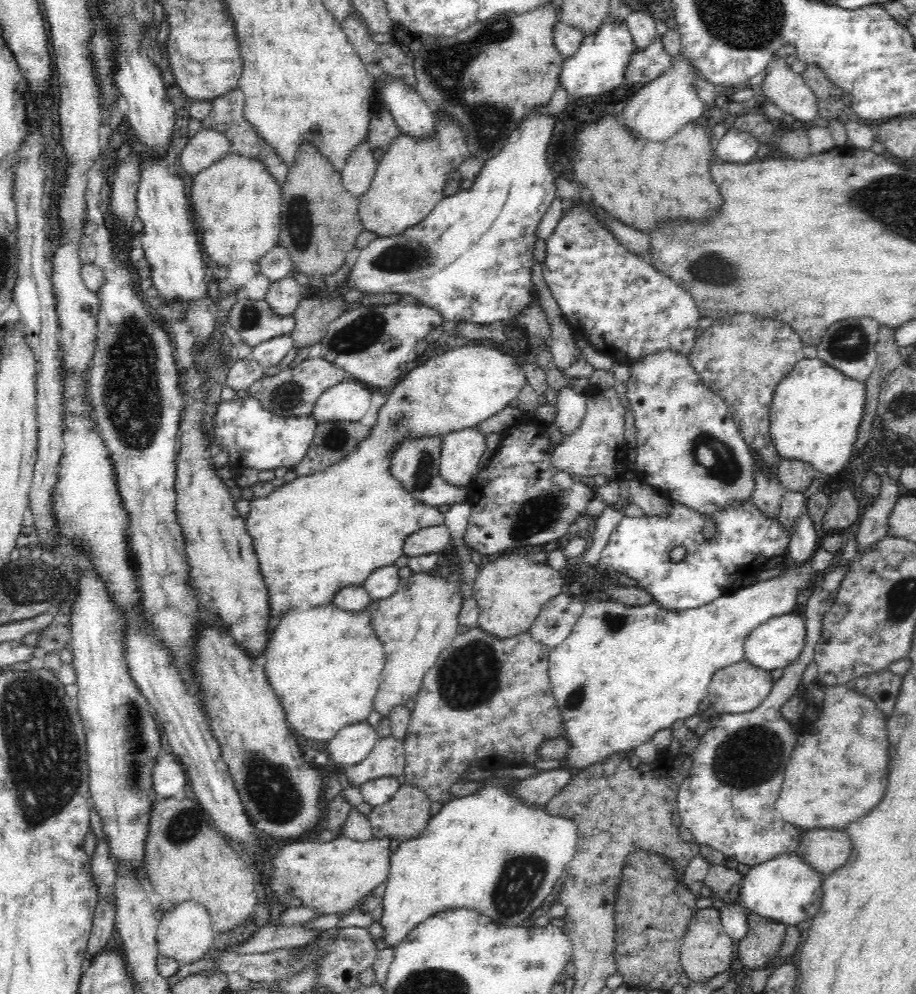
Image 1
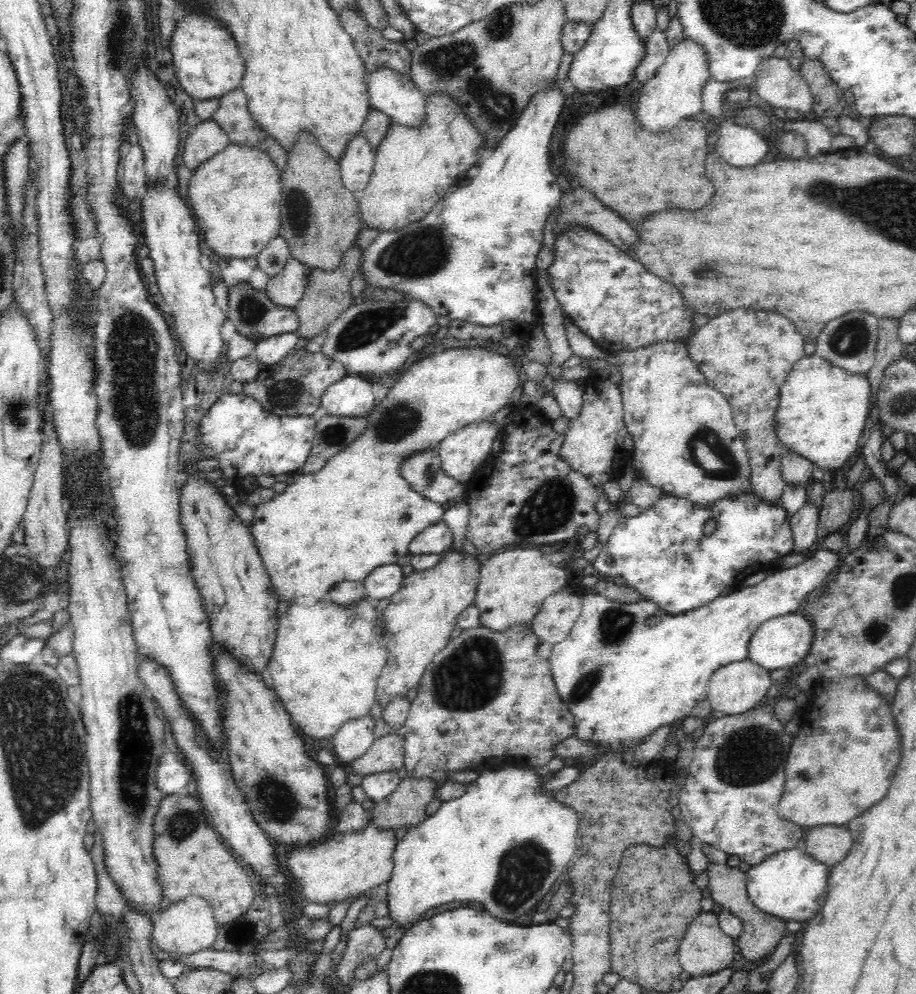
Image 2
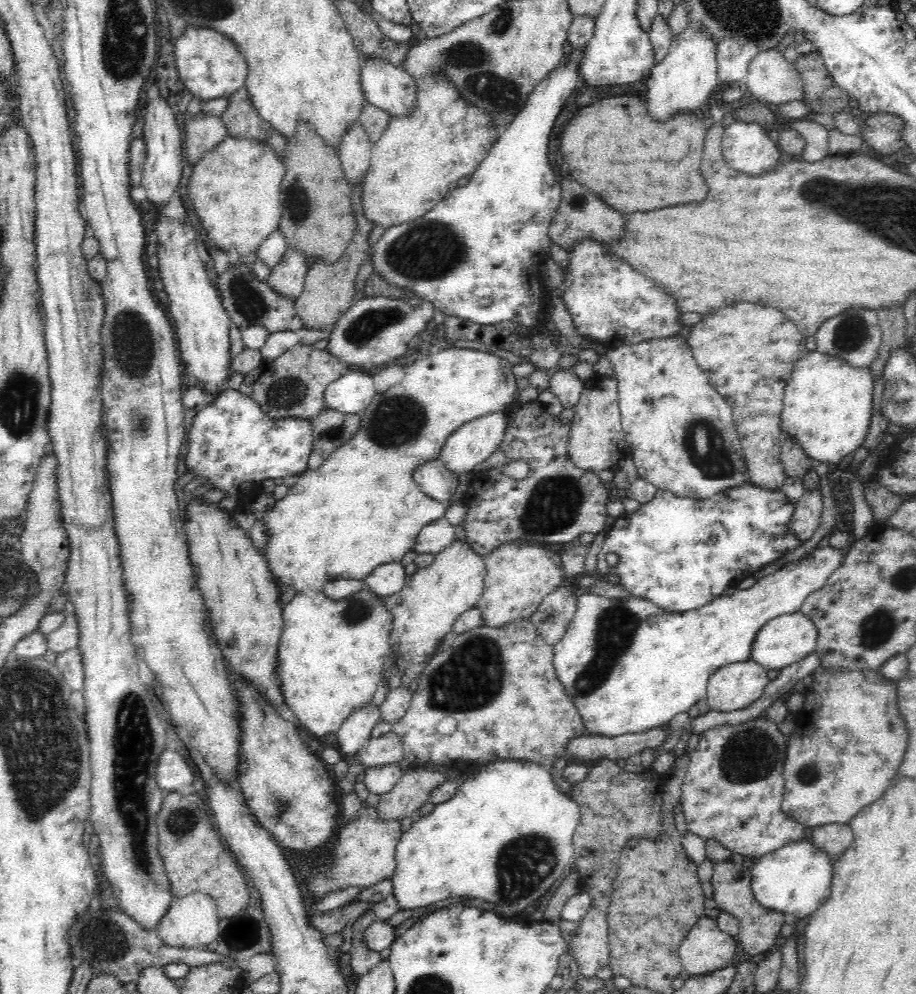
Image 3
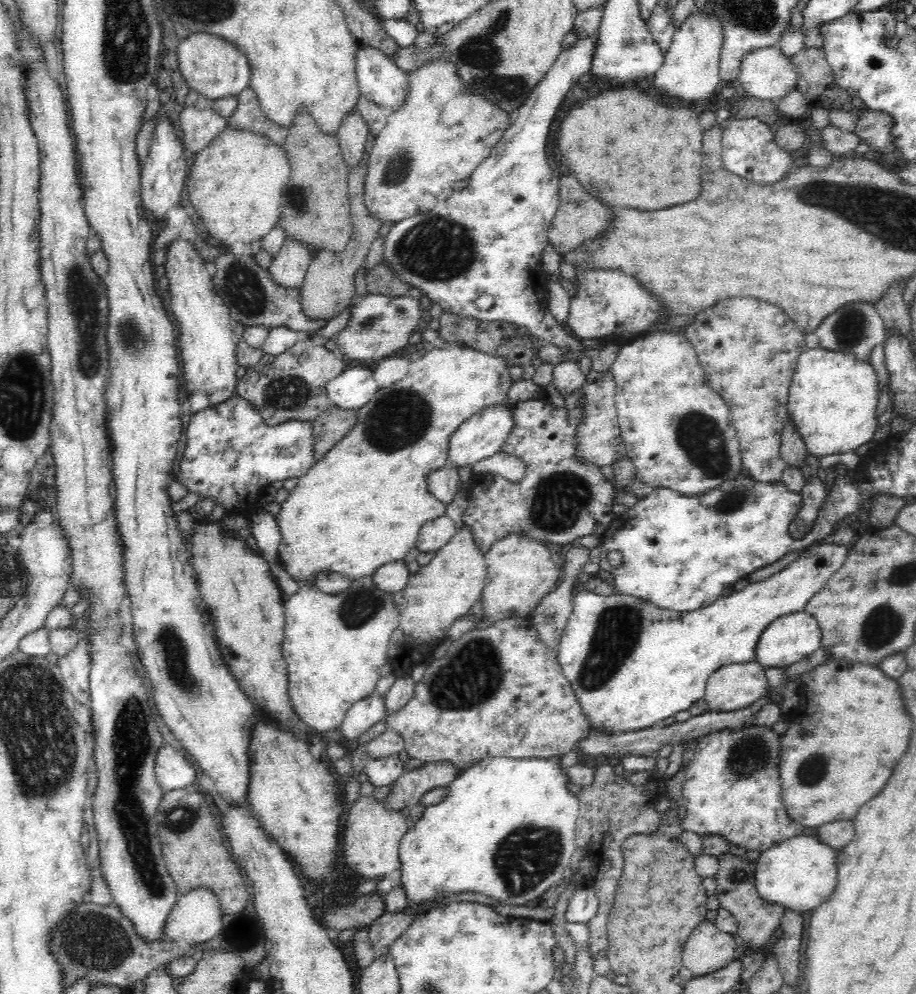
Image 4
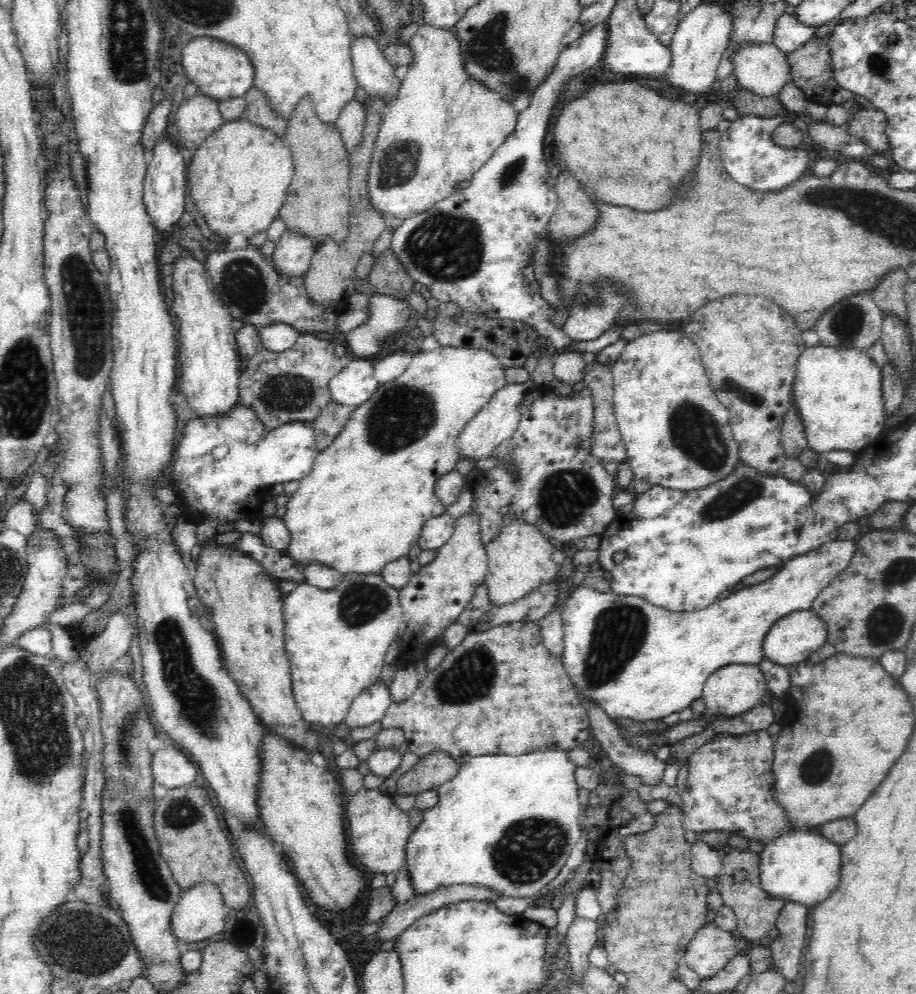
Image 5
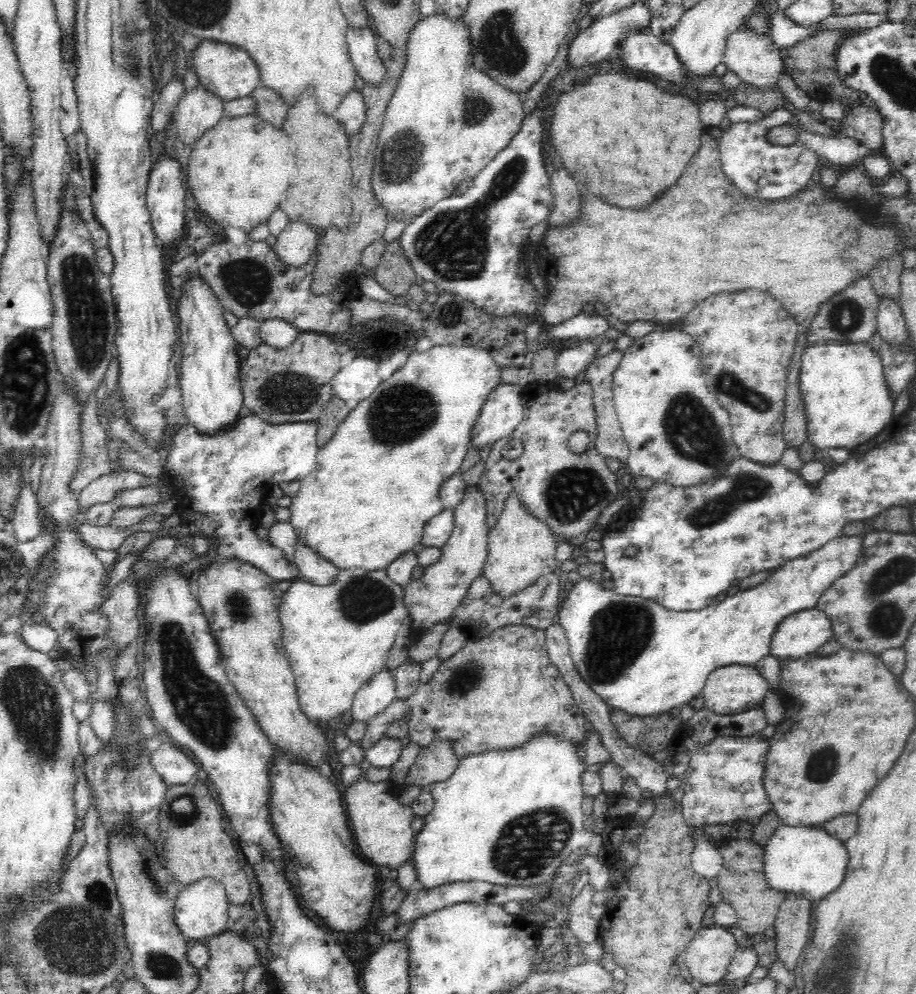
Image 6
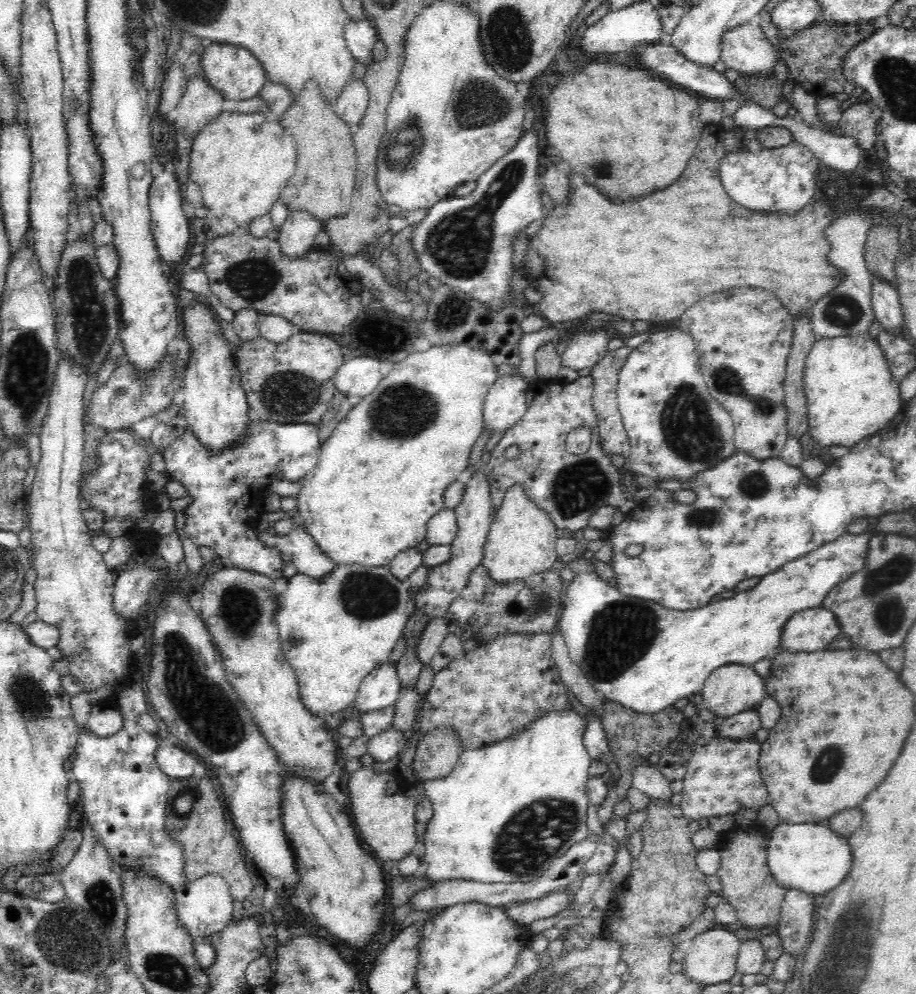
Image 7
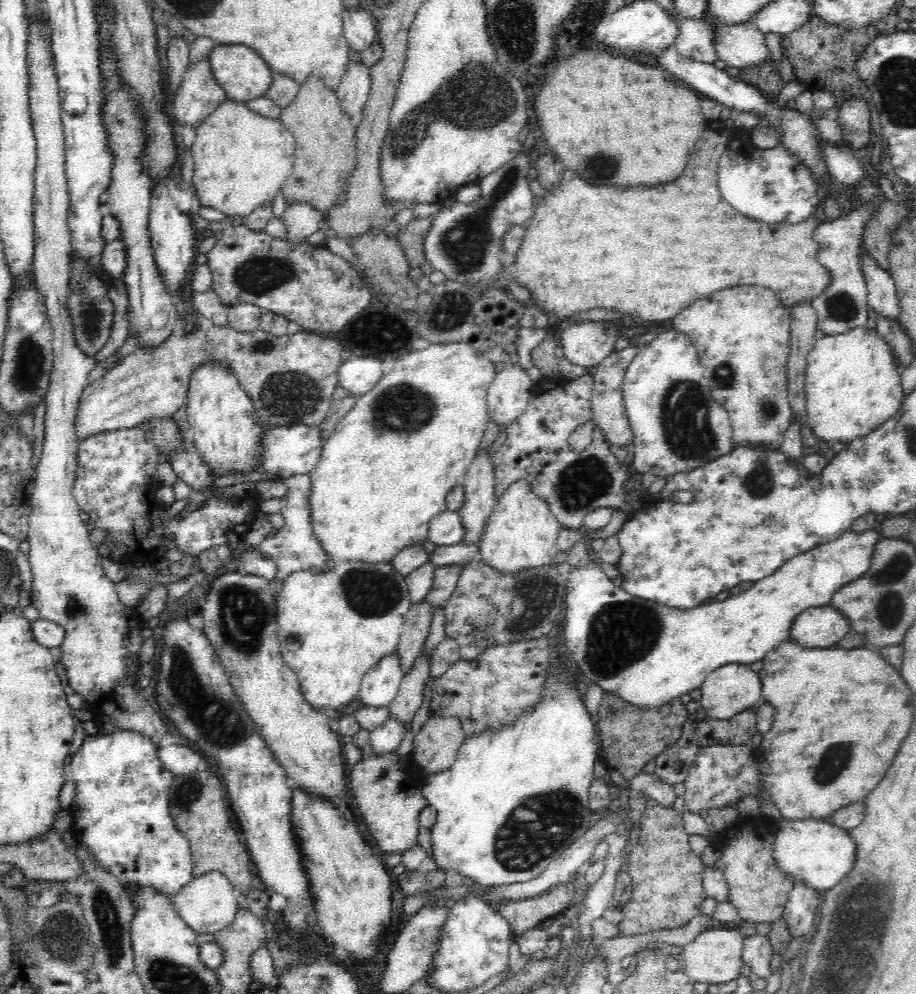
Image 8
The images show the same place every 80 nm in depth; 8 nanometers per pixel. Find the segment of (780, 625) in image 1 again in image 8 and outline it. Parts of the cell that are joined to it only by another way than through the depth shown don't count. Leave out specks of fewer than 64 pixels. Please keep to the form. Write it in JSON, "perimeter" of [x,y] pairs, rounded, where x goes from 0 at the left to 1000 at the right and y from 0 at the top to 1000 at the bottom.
{"perimeter":[[[901,608],[871,618],[862,642],[884,652],[910,651],[929,635],[928,630],[918,614]]]}

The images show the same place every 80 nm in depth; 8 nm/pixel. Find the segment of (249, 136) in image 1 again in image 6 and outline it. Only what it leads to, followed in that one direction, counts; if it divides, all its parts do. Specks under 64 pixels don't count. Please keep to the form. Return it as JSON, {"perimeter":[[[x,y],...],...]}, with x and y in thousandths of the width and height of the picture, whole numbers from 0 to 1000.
{"perimeter":[[[282,86],[273,97],[279,101],[279,114],[282,118],[289,119],[297,126],[308,130],[313,111],[317,107],[310,102],[303,91],[290,86]]]}

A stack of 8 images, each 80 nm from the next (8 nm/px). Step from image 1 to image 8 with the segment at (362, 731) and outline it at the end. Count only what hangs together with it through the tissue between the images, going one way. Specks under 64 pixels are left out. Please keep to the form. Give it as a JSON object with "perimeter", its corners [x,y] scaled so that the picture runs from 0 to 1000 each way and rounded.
{"perimeter":[[[433,655],[418,660],[394,682],[393,705],[402,710],[422,711],[430,704],[441,679]]]}

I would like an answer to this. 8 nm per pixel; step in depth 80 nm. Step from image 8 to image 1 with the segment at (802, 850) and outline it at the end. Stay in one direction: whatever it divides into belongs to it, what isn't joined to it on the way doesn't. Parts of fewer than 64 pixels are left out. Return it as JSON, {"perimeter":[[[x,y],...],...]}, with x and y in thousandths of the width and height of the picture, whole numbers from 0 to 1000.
{"perimeter":[[[869,856],[849,859],[847,863],[821,872],[812,880],[806,909],[791,909],[785,913],[789,935],[801,948],[806,948],[817,938],[814,920],[821,916],[858,932],[884,926],[897,911],[900,902],[897,887],[897,878],[879,867]]]}

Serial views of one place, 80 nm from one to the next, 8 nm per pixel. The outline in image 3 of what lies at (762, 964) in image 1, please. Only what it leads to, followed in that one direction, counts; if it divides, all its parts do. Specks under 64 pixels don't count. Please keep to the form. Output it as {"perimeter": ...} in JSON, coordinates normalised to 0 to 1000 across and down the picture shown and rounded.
{"perimeter":[[[797,864],[781,868],[778,881],[775,885],[778,892],[778,903],[783,913],[795,918],[806,925],[806,946],[812,957],[823,963],[837,958],[852,942],[852,934],[859,927],[859,922],[854,916],[845,915],[843,912],[834,912],[822,899],[820,892],[821,874],[814,871],[806,871]]]}

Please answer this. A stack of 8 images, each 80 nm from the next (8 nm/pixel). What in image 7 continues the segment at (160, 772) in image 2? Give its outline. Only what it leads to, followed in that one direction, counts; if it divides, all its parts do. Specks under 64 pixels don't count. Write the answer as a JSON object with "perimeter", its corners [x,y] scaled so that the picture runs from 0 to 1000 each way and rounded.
{"perimeter":[[[175,747],[170,755],[170,767],[179,778],[186,780],[186,785],[189,786],[209,782],[218,763],[210,761],[192,749]]]}

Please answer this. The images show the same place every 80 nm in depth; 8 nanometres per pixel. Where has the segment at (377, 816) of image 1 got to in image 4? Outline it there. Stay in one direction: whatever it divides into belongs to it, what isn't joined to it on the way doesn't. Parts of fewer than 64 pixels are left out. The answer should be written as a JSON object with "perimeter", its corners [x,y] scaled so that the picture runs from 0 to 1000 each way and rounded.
{"perimeter":[[[465,766],[461,771],[443,775],[428,788],[419,804],[426,814],[440,815],[457,809],[457,803],[469,795],[486,792],[501,778],[491,766]]]}

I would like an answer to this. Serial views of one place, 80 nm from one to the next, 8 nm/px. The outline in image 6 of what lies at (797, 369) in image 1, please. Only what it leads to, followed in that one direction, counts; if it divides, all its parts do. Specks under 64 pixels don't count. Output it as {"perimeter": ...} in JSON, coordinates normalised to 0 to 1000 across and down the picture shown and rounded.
{"perimeter":[[[895,341],[876,358],[873,393],[878,399],[881,442],[891,451],[932,451],[954,441],[976,420],[976,397],[969,389],[960,354],[947,344],[903,343]]]}

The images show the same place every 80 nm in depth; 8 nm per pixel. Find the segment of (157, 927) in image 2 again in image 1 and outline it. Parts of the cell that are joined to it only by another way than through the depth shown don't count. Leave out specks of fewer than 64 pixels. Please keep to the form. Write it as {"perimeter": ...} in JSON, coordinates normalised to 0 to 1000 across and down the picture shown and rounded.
{"perimeter":[[[204,905],[174,920],[169,947],[175,961],[188,964],[198,971],[207,970],[223,964],[234,948],[235,939],[227,914],[216,905]]]}

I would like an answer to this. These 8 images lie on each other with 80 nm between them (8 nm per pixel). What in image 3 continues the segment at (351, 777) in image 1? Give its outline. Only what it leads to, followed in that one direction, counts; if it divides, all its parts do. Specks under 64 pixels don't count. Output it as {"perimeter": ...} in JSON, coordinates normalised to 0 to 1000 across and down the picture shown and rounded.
{"perimeter":[[[428,734],[413,742],[405,741],[400,749],[393,752],[389,761],[397,773],[440,765],[439,743]]]}

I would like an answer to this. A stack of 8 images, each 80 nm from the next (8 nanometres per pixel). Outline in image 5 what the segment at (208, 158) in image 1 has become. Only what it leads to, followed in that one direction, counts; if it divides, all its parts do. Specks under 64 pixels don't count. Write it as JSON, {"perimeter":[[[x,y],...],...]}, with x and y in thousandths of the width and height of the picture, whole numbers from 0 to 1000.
{"perimeter":[[[215,93],[210,99],[200,100],[192,113],[192,127],[198,144],[209,153],[246,121],[238,109],[239,101]]]}

